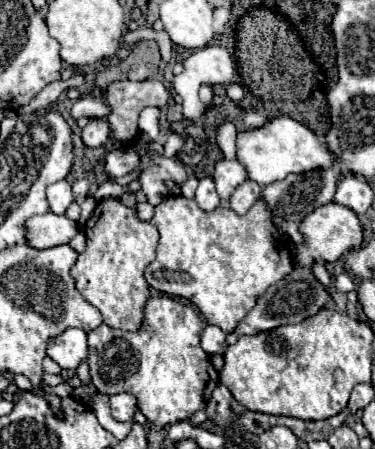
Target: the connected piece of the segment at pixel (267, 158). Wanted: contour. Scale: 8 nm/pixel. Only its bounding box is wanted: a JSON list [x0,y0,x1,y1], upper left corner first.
[236,116,334,186]

